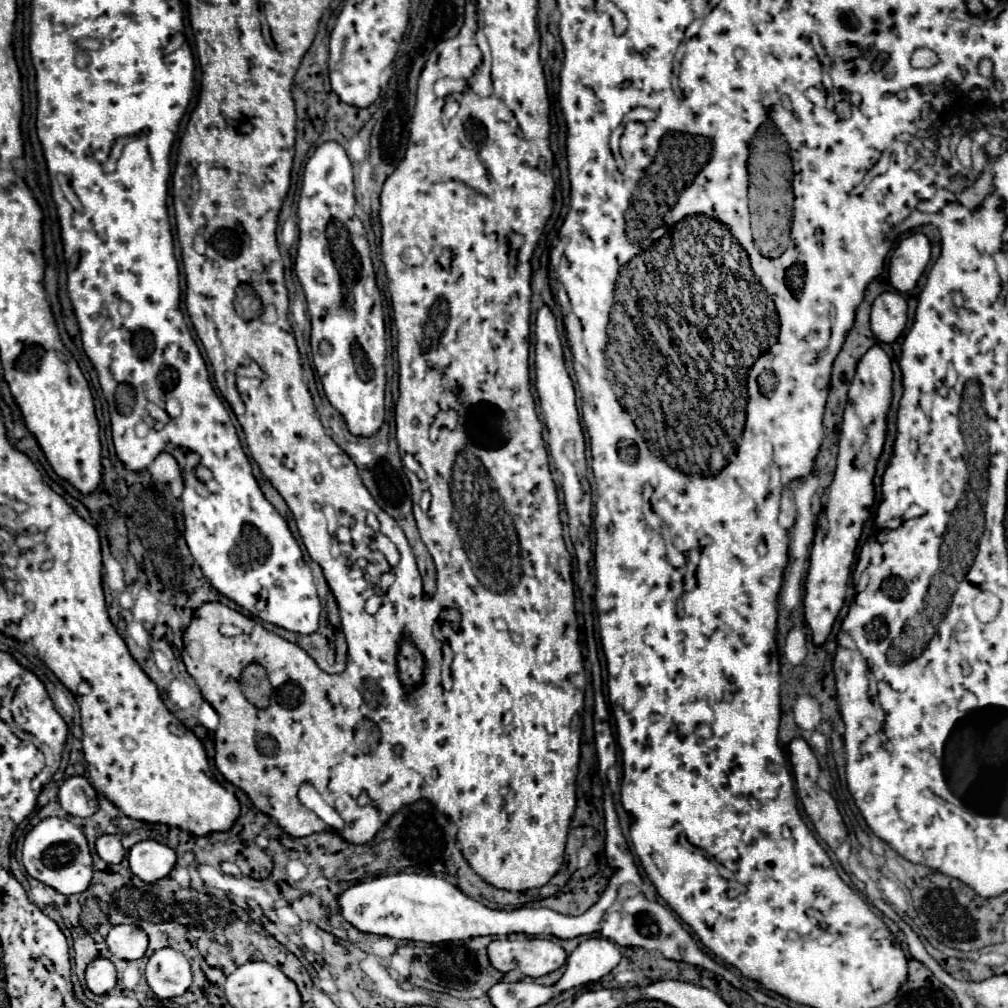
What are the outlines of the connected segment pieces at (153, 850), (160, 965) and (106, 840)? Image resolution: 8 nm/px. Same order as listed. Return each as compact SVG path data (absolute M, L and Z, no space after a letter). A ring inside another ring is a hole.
M144 840L128 852L130 870L144 882L156 882L170 874L176 864L176 852L156 840Z
M174 948L156 950L146 964L146 980L158 998L182 996L192 984L190 962Z
M120 834L100 836L96 840L96 852L108 864L120 864L126 856L126 850L122 848L122 842L120 842Z

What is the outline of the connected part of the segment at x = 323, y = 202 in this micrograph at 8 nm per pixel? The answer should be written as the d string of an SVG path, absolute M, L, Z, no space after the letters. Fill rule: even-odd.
M324 142L316 148L312 158L304 168L302 192L298 202L298 228L300 228L300 244L296 256L296 276L302 282L307 301L307 313L312 320L312 358L316 373L330 404L344 416L348 430L356 436L374 436L384 422L386 374L384 362L387 356L385 316L382 312L382 298L374 284L374 270L370 260L370 246L366 240L366 230L362 222L354 214L354 180L352 180L352 164L338 142ZM348 318L354 320L356 340L364 348L368 360L372 360L374 368L380 368L369 381L362 381L356 374L354 358L352 358L352 330Z

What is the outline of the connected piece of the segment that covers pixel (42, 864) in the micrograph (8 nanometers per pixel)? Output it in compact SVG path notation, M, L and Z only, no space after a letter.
M44 818L26 834L22 862L32 878L44 882L46 886L62 894L80 894L90 886L92 880L92 856L88 842L82 830L64 818Z

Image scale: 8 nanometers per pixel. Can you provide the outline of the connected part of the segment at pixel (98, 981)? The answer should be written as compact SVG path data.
M96 958L86 968L86 984L94 994L108 994L116 986L116 966L108 958Z

